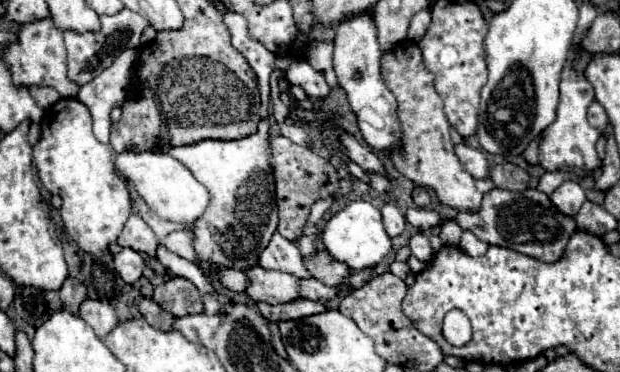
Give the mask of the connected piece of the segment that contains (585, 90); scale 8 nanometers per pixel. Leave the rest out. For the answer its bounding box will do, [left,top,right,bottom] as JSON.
[539,46,601,176]

